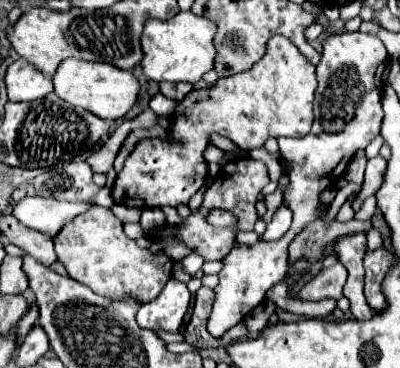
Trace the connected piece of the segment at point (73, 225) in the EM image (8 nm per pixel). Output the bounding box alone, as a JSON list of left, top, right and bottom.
[55,206,173,304]

